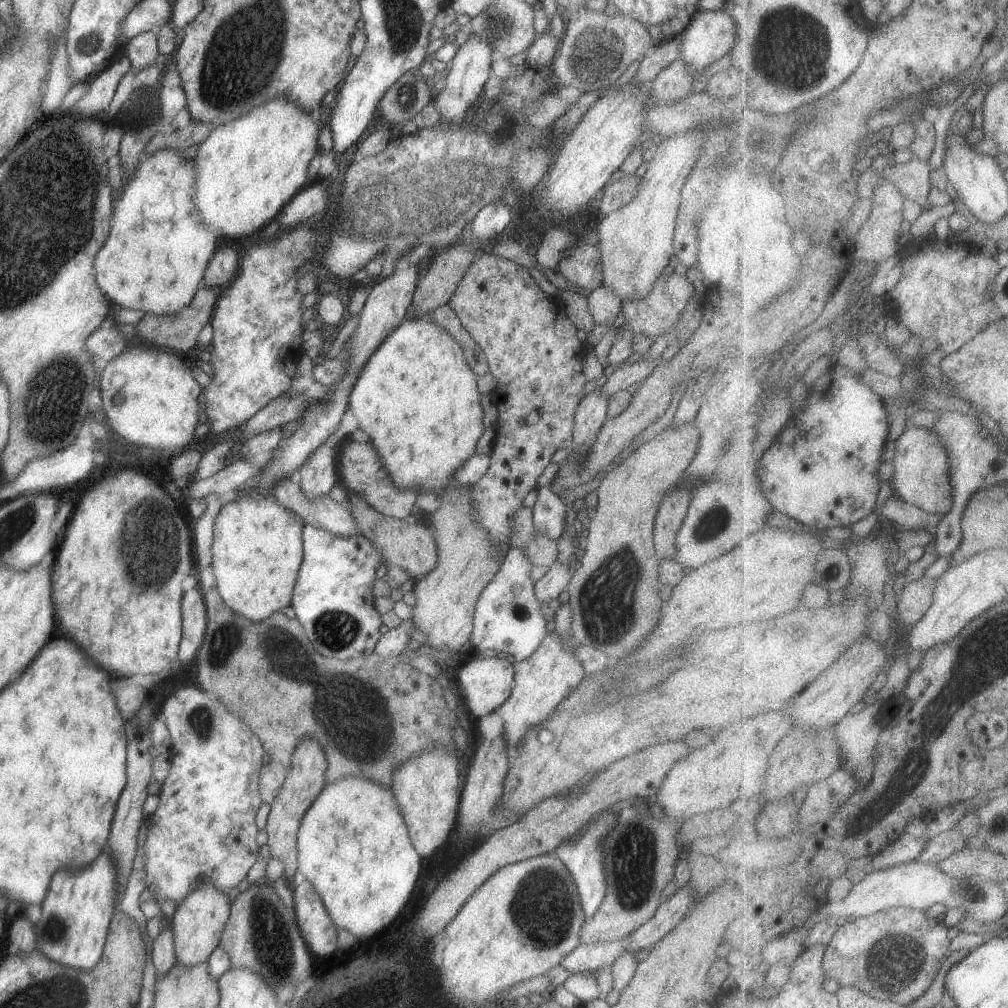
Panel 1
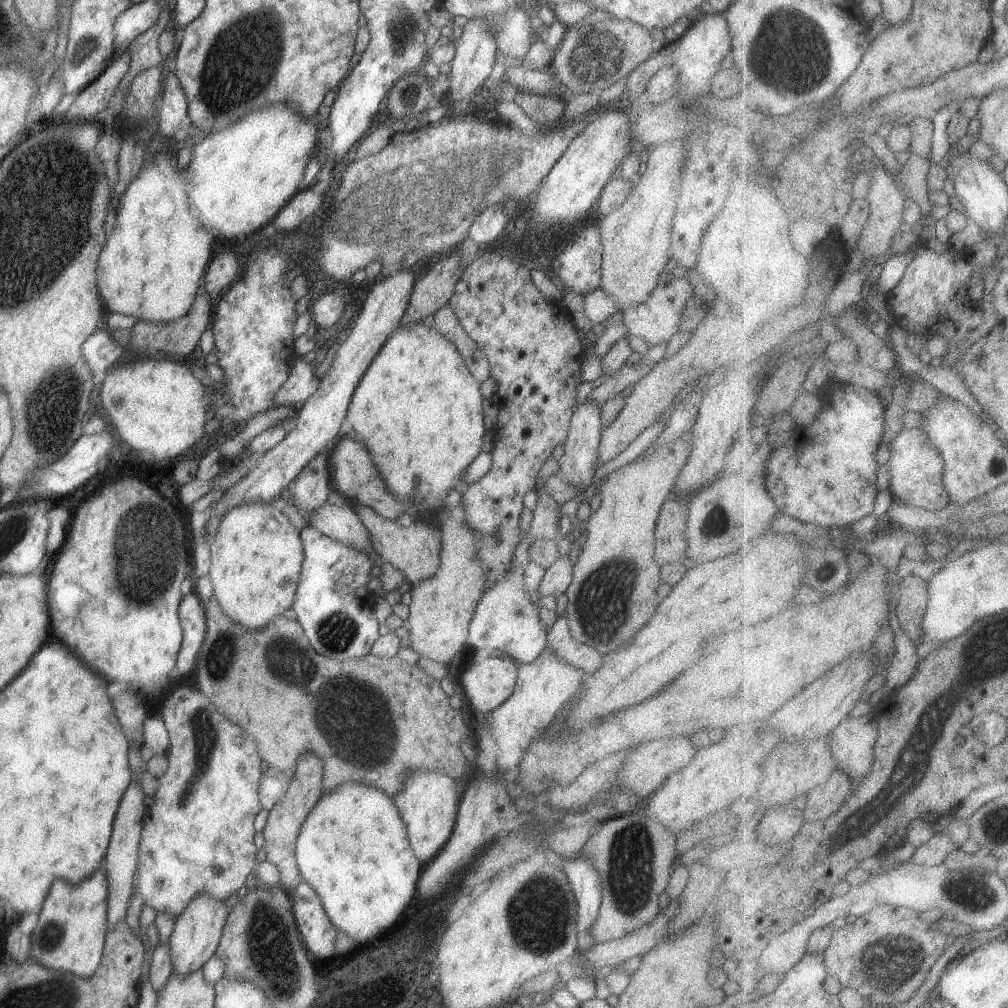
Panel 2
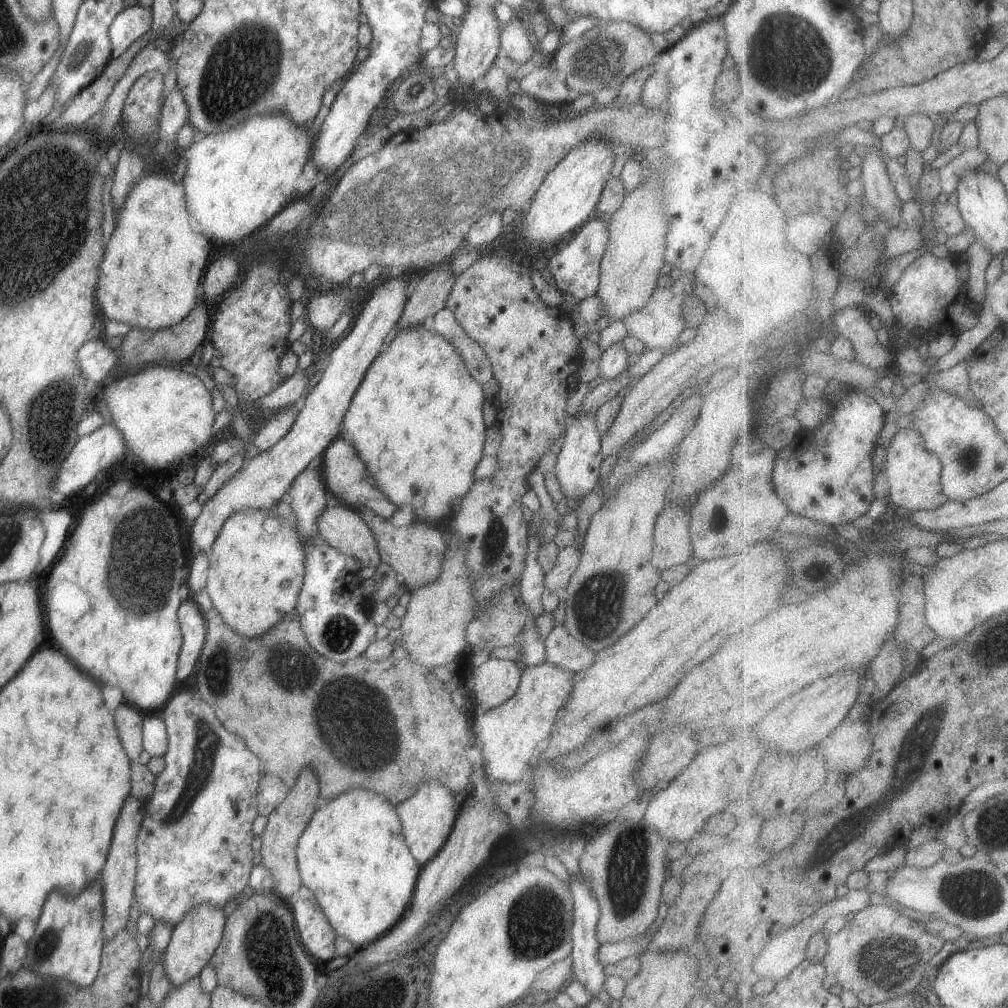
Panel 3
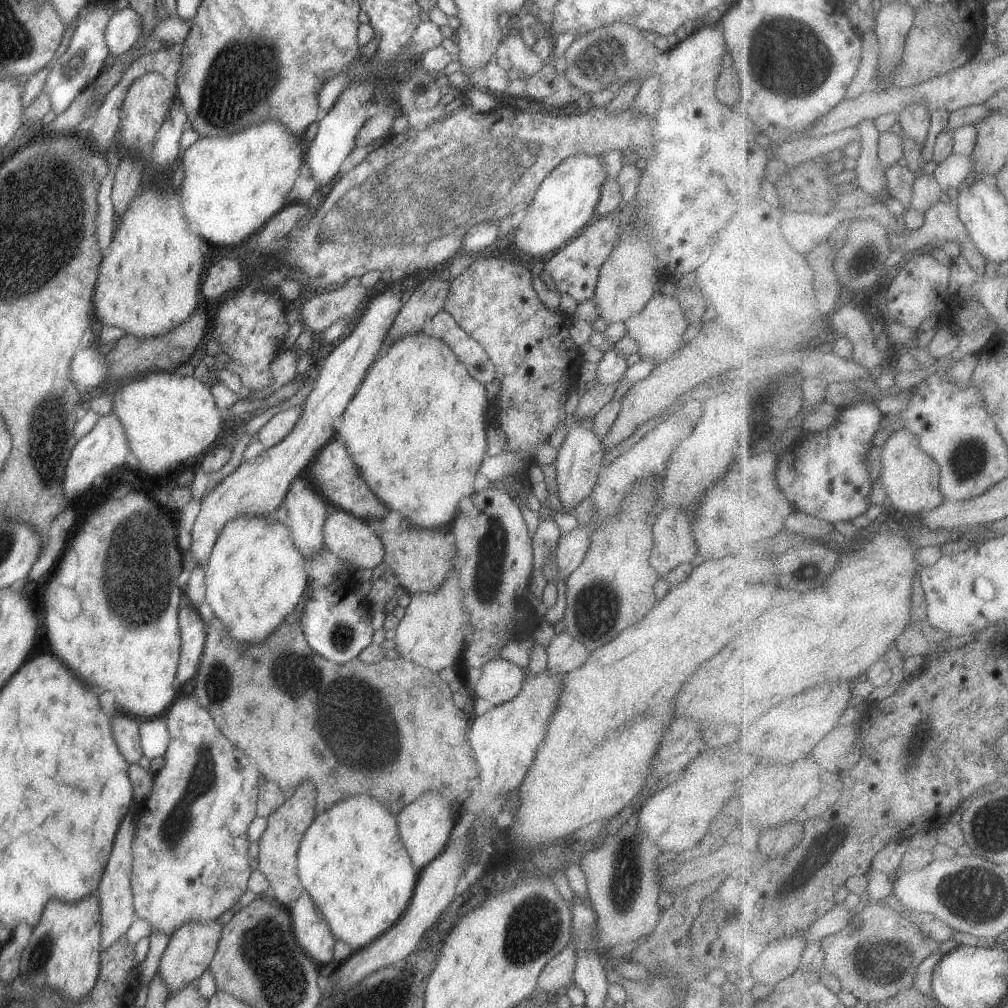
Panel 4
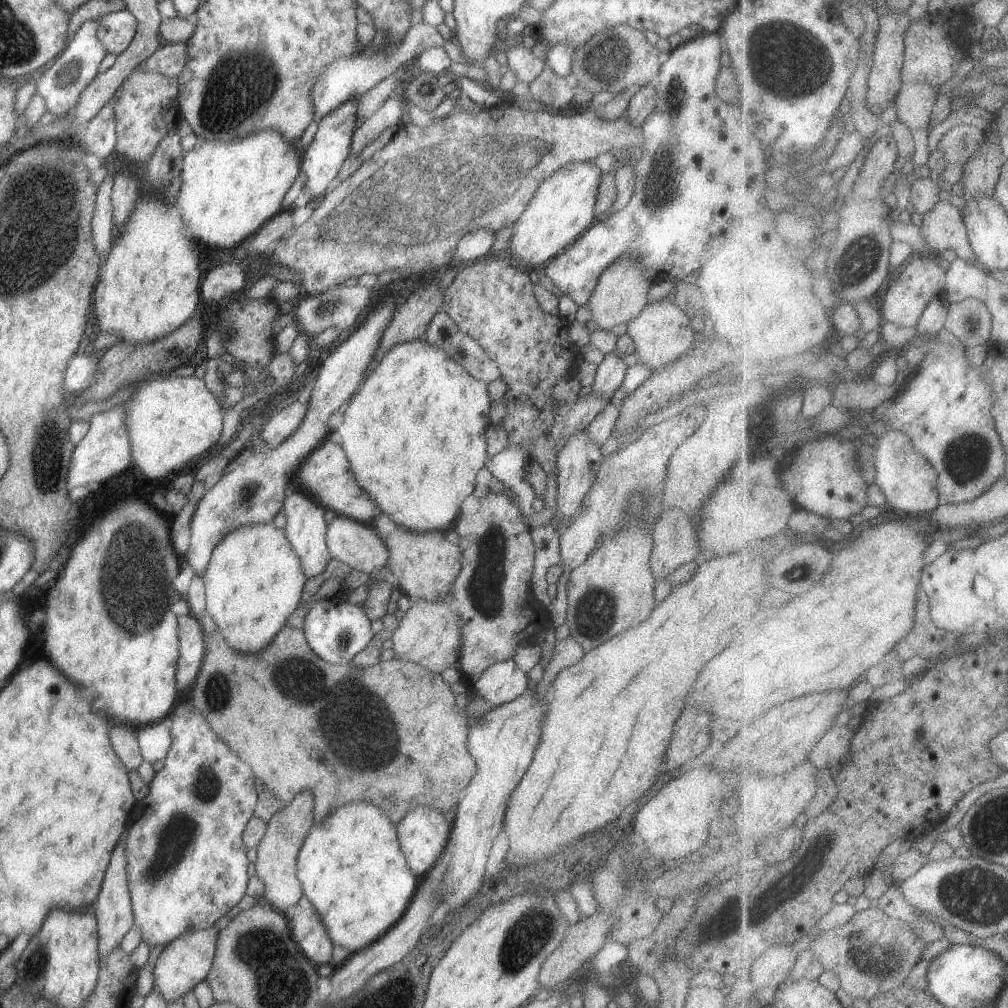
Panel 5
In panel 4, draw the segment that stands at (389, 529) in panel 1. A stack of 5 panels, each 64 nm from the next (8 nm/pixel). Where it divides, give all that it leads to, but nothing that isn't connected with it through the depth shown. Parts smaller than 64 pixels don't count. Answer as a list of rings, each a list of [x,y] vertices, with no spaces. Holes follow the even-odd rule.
[[[370,518],[368,523],[384,545],[383,562],[391,568],[397,583],[410,595],[438,590],[444,584],[446,576],[456,569],[456,545],[451,536],[439,528],[407,526],[399,530],[386,531],[383,529],[382,519]]]

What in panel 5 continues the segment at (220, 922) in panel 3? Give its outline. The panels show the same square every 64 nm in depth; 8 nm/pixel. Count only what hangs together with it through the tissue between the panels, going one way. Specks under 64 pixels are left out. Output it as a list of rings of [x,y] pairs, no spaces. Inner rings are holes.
[[[214,926],[204,930],[188,930],[180,938],[168,943],[154,964],[154,986],[166,1002],[176,1002],[196,984],[205,980],[215,957],[218,929]]]

